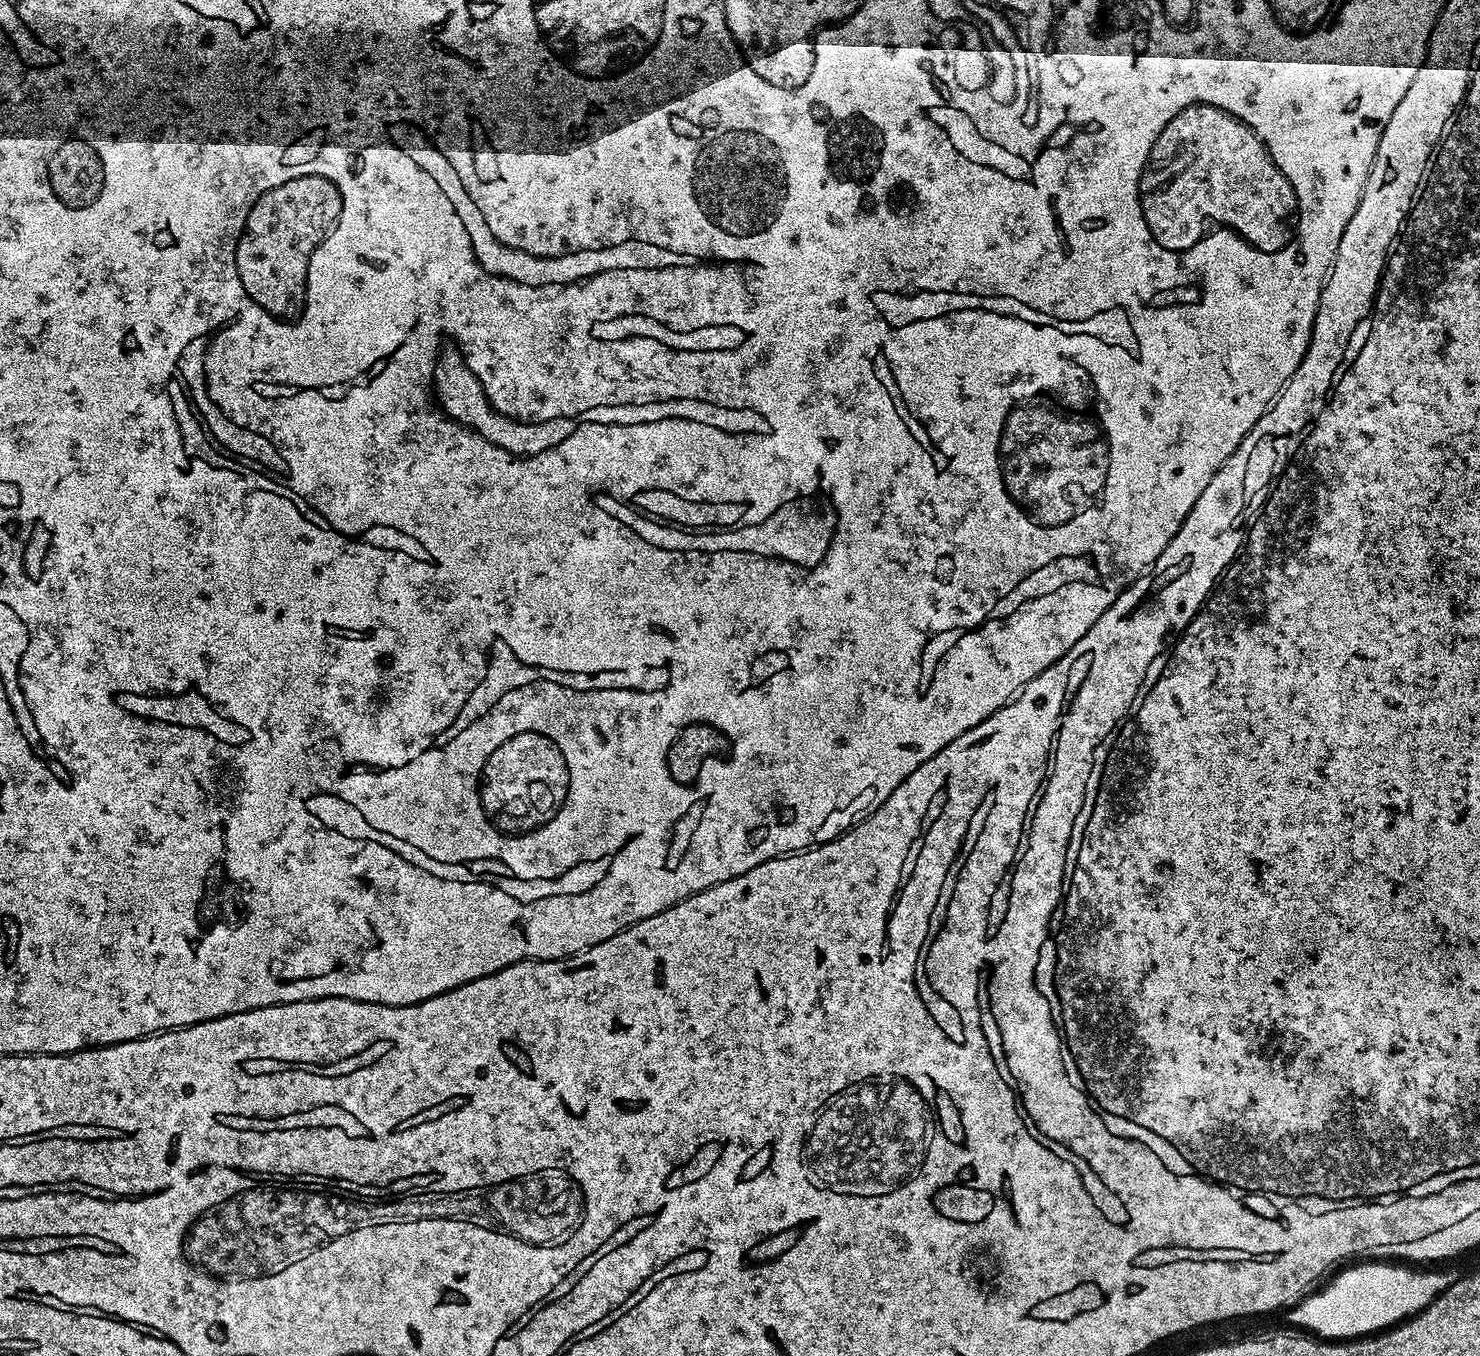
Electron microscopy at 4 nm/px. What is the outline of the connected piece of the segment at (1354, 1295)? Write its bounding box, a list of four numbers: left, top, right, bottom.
[1287,1262,1455,1340]

